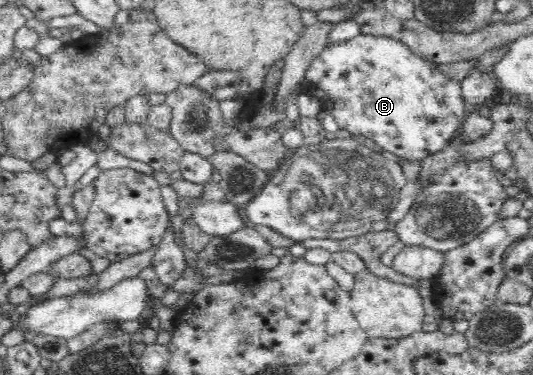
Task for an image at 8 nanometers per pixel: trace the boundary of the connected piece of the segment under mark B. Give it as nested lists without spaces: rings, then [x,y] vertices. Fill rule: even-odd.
[[[359,33],[353,38],[328,44],[319,54],[316,54],[311,59],[307,70],[304,72],[304,79],[303,82],[300,82],[299,89],[302,92],[319,98],[319,101],[323,102],[323,111],[331,113],[331,116],[336,120],[340,129],[348,130],[353,136],[363,135],[373,139],[379,146],[383,147],[384,150],[399,157],[406,158],[407,160],[422,161],[429,156],[433,156],[433,154],[439,152],[439,150],[445,149],[453,136],[455,136],[457,128],[462,126],[467,116],[464,110],[465,102],[460,83],[453,80],[450,76],[445,76],[445,73],[440,71],[435,63],[432,63],[421,55],[415,54],[403,41],[395,40],[393,37],[378,37],[372,34],[364,35]]]

